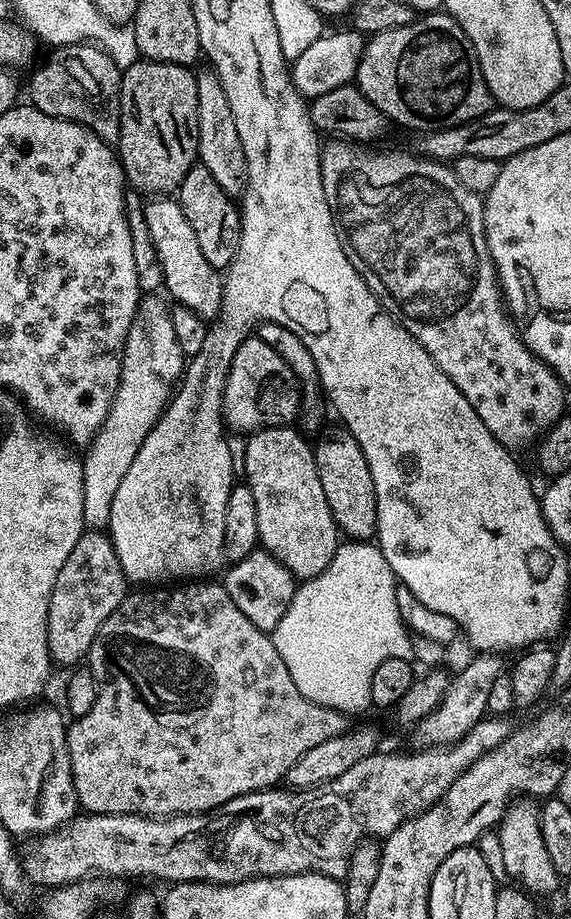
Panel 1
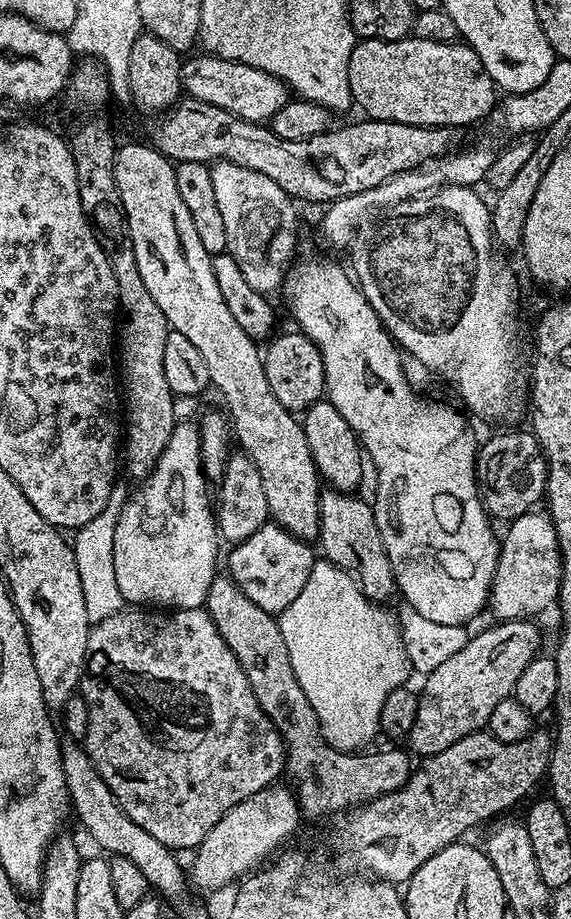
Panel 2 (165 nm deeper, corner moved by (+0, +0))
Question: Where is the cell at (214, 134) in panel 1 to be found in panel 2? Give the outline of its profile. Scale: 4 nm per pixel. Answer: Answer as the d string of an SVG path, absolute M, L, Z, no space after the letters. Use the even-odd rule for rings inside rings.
M217 159L211 169L214 198L226 226L227 255L238 262L242 278L246 278L254 290L270 294L281 285L285 264L297 241L297 234L291 231L292 215L297 212L293 199L282 186L266 178L266 174L234 161Z

